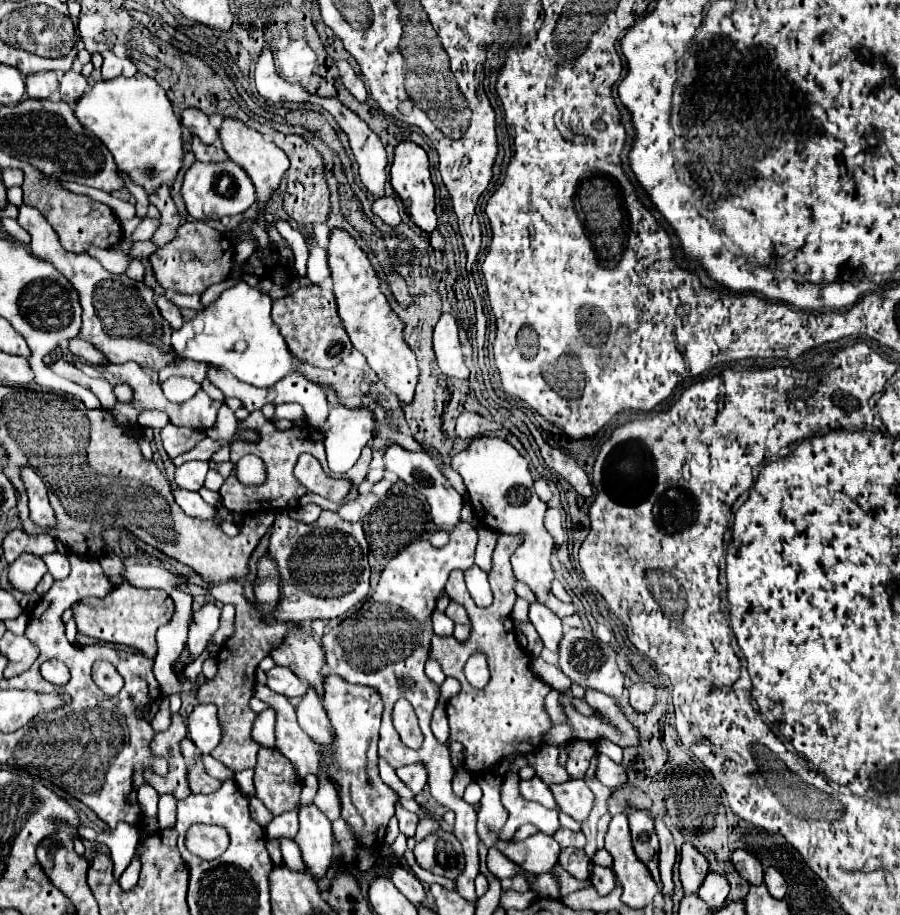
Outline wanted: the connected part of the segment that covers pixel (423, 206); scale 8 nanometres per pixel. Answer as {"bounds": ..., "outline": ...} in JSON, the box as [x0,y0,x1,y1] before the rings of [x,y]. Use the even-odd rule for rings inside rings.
{"bounds":[390,142,436,232],"outline":[[[400,142],[394,150],[394,162],[392,162],[392,168],[390,168],[390,184],[394,186],[396,194],[402,198],[402,204],[404,204],[404,210],[406,214],[410,216],[410,220],[426,230],[426,232],[432,232],[436,228],[436,214],[434,214],[434,186],[432,186],[432,180],[430,180],[430,170],[428,170],[428,156],[426,152],[414,144],[414,142]],[[412,198],[416,198],[416,218],[412,218]]]}

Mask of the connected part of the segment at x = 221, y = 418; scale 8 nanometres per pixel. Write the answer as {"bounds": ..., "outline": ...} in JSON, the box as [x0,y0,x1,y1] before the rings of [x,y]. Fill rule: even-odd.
{"bounds":[206,404,238,440],"outline":[[[222,404],[222,408],[218,410],[218,422],[216,422],[216,426],[210,428],[206,434],[208,434],[210,438],[230,440],[232,434],[234,434],[234,430],[236,430],[236,424],[238,424],[238,420],[236,420],[234,412],[232,412],[226,404]]]}

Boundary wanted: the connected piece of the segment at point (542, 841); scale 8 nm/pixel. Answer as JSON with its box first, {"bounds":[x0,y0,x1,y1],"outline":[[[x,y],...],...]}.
{"bounds":[496,832,560,874],"outline":[[[542,832],[526,838],[524,842],[518,844],[510,844],[510,842],[498,842],[496,848],[510,858],[512,862],[516,862],[518,866],[522,866],[524,870],[532,872],[532,874],[542,874],[542,872],[550,872],[556,862],[558,862],[558,854],[560,854],[560,846],[552,836],[546,836]]]}

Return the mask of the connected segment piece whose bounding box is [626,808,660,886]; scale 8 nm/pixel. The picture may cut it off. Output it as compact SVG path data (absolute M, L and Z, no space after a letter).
M628 808L626 810L628 820L630 820L630 830L632 830L632 846L636 856L648 866L652 872L652 878L660 886L660 870L658 870L658 838L654 832L654 822L648 816L648 810L638 810L638 808Z

